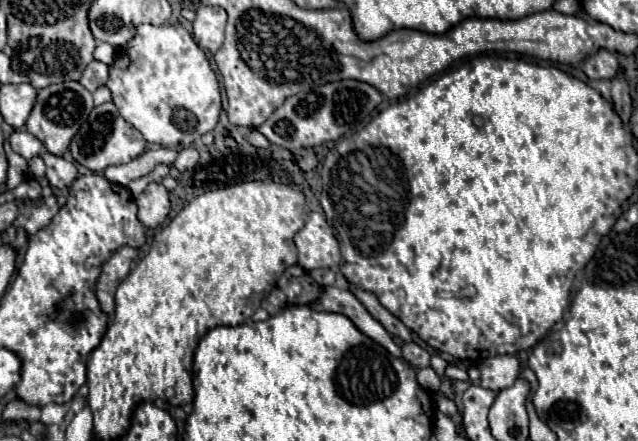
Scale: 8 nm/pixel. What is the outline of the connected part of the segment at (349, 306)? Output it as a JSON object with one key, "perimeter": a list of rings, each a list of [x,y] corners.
{"perimeter":[[[323,287],[323,297],[319,297],[319,301],[311,307],[317,311],[331,311],[331,313],[341,313],[341,315],[349,317],[361,333],[365,333],[367,337],[371,337],[373,341],[383,345],[393,357],[399,357],[399,359],[403,357],[401,347],[395,345],[395,341],[385,331],[385,327],[369,315],[369,311],[357,301],[357,297],[349,289]]]}

